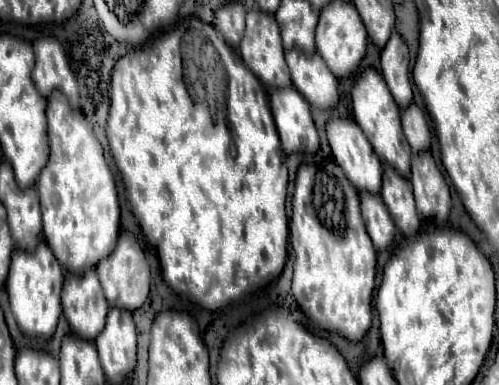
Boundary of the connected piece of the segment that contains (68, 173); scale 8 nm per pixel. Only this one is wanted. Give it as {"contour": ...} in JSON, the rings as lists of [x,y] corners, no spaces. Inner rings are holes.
{"contour":[[[60,95],[48,103],[46,117],[50,159],[36,181],[42,209],[42,235],[58,263],[66,271],[82,275],[116,247],[120,233],[118,191],[112,171],[106,165],[102,145],[94,137],[86,117],[82,113],[72,115],[68,99],[60,99]]]}

